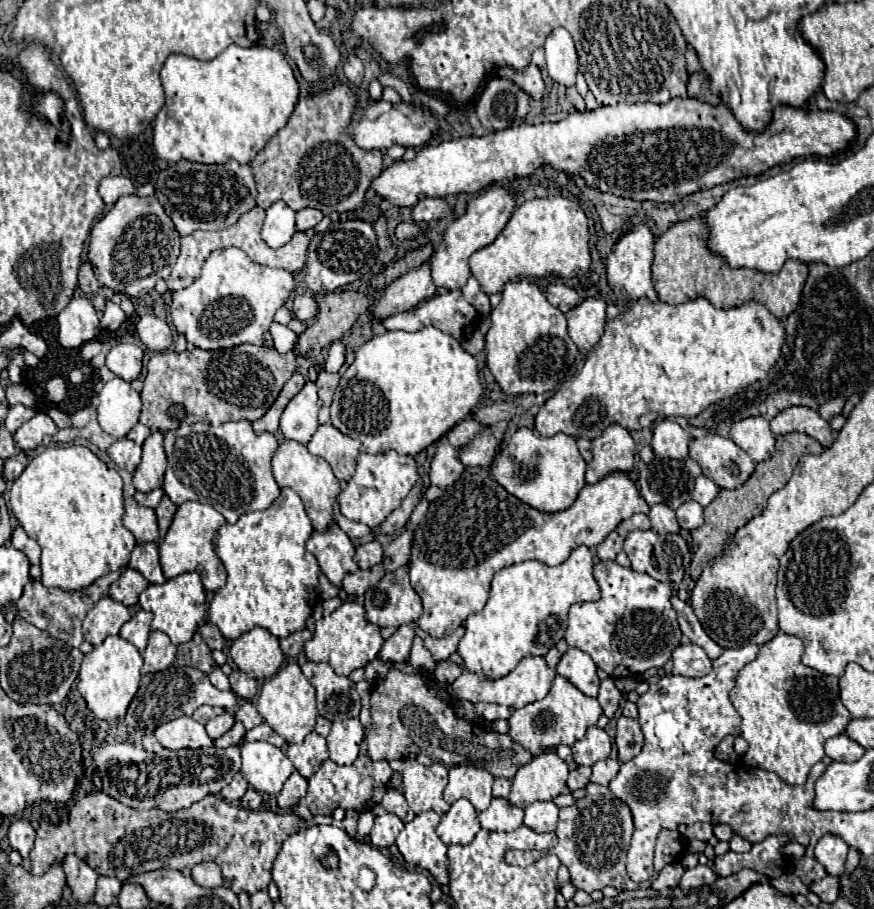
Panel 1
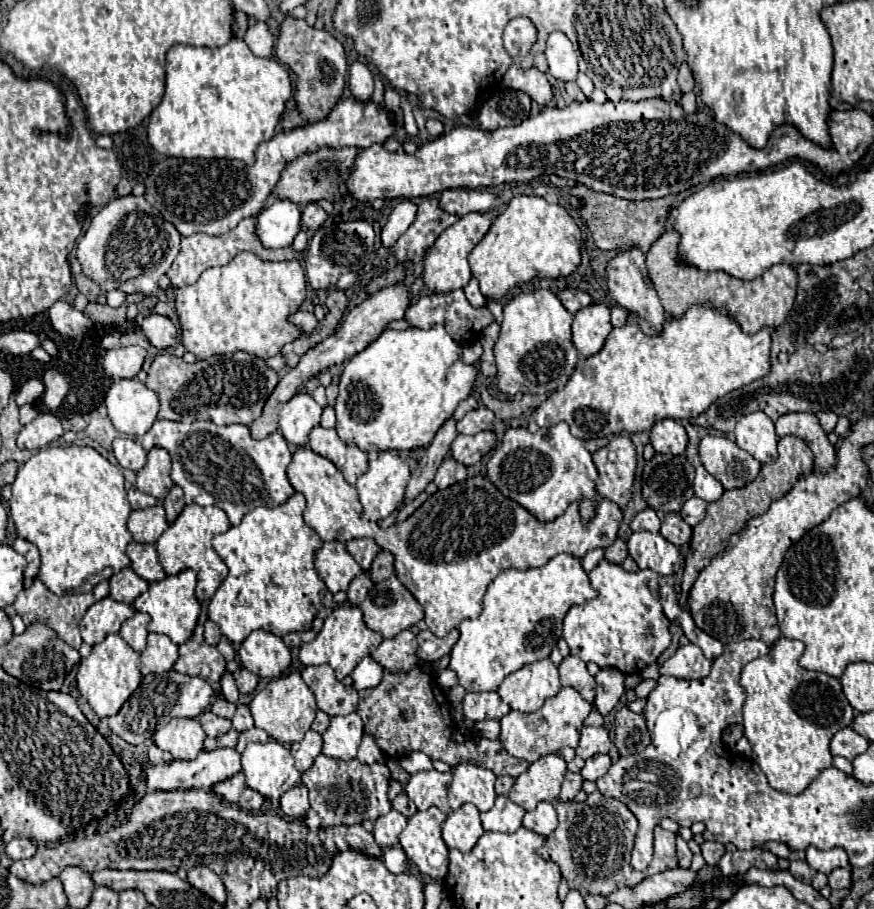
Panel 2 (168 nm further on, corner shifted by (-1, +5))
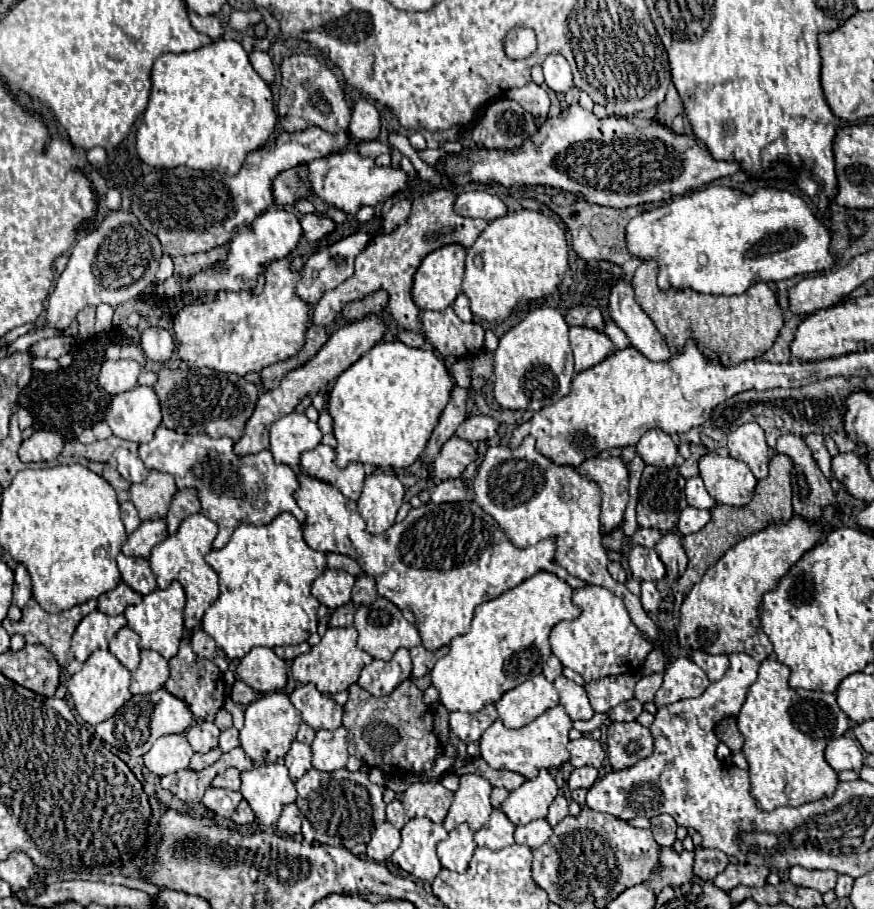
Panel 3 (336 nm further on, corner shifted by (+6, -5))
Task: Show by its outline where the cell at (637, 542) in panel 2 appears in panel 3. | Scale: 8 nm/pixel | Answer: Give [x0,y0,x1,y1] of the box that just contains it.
[627,546,666,582]

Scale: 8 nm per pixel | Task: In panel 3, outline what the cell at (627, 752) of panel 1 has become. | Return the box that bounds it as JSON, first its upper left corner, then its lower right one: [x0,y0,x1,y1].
[607,722,653,770]

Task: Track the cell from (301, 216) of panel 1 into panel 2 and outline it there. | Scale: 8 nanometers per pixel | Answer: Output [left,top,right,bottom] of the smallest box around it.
[302,202,328,230]

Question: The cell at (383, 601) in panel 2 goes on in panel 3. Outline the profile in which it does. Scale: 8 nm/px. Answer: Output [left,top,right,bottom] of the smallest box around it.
[355,596,421,660]

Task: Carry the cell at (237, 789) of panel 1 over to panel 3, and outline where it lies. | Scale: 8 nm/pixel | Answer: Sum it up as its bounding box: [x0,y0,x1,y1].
[203,788,241,818]

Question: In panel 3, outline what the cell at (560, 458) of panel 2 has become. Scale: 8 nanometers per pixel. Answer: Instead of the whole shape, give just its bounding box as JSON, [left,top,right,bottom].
[473,436,665,676]

